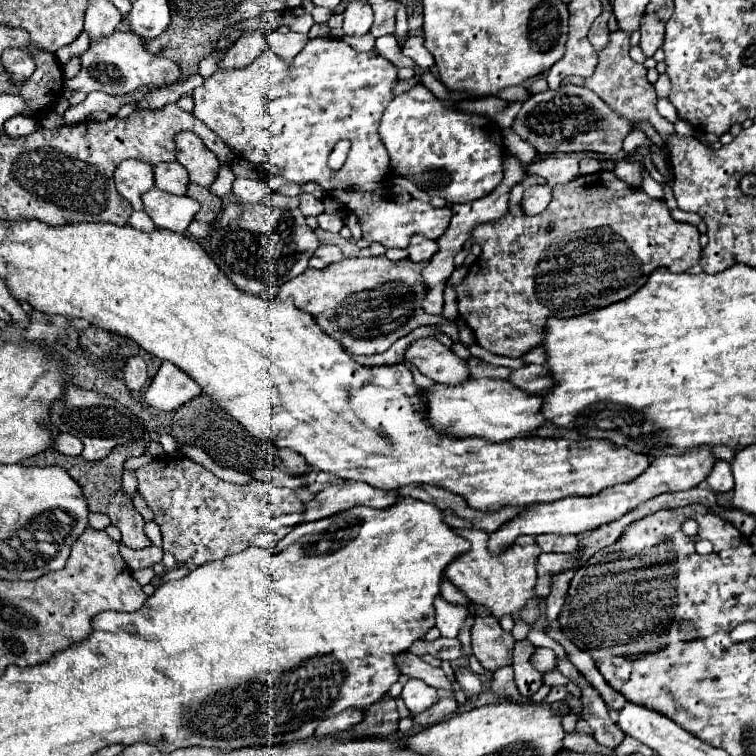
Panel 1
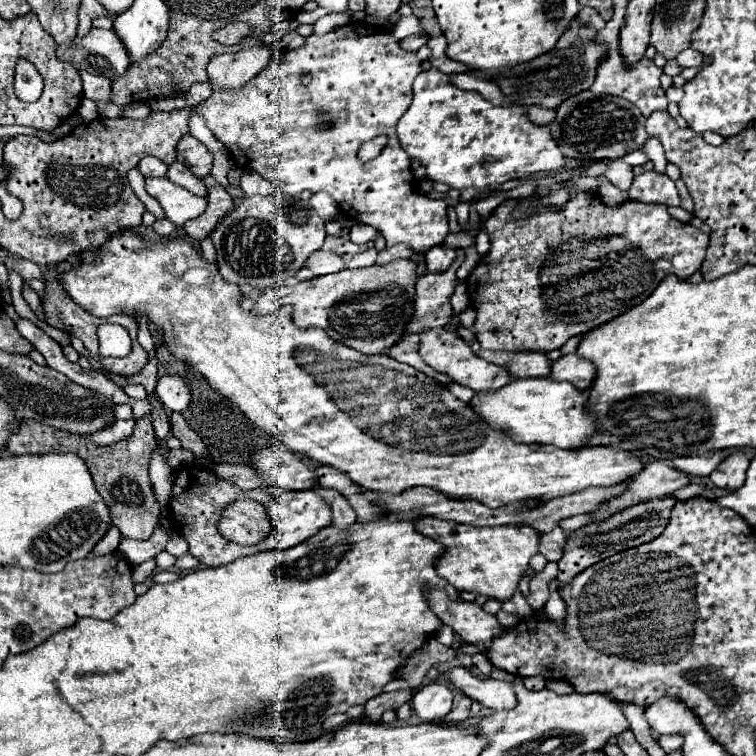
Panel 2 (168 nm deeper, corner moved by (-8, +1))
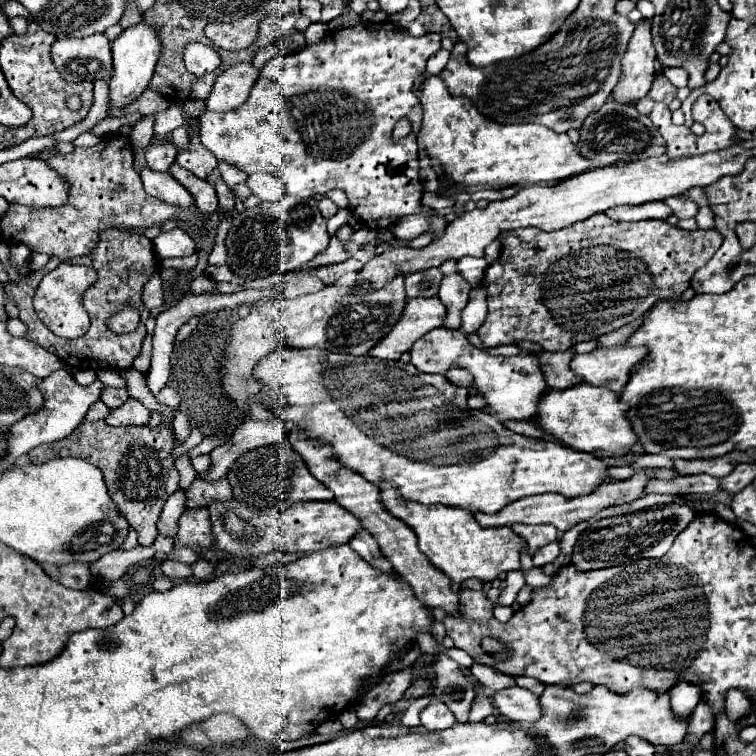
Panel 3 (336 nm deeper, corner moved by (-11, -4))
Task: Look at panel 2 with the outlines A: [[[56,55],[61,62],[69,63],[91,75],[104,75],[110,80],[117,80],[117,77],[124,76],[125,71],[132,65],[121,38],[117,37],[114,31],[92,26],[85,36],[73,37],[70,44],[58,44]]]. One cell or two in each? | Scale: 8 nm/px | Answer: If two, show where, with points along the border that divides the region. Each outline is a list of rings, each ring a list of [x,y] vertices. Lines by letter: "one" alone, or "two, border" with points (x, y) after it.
A: one

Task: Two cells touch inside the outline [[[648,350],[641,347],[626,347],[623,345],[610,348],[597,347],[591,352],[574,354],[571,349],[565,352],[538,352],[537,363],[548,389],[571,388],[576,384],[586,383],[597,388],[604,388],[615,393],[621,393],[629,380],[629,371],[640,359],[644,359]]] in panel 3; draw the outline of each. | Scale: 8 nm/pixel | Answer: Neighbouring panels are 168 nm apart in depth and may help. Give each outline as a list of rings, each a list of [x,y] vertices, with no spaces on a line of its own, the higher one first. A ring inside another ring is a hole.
[[[623,345],[597,347],[587,354],[575,354],[569,365],[583,383],[621,393],[629,380],[629,371],[647,352],[645,348]]]
[[[569,349],[565,352],[538,352],[537,363],[540,365],[541,374],[548,385],[548,389],[571,388],[583,383],[583,379],[577,377],[570,370],[569,362],[575,354]]]

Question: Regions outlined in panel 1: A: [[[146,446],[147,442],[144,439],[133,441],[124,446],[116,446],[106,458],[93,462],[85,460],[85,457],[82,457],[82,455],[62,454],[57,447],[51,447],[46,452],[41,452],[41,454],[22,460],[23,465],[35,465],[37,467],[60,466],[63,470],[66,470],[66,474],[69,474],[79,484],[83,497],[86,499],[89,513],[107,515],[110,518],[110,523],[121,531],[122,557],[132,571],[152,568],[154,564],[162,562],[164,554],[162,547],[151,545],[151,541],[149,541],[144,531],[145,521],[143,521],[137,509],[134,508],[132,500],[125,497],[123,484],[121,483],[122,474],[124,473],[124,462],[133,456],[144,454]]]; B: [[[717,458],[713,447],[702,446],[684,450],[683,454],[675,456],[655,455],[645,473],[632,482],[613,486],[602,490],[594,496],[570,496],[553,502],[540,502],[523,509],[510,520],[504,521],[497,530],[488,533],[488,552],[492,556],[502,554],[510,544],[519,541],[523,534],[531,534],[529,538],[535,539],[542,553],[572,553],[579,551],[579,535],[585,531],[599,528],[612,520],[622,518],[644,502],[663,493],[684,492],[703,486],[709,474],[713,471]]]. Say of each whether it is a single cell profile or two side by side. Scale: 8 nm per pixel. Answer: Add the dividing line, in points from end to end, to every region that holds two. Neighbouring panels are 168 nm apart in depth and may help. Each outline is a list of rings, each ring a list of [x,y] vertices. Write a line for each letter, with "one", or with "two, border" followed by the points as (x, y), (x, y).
A: two, border (121, 545), (123, 544), (133, 549), (152, 545)
B: two, border (578, 536), (574, 533), (548, 532), (537, 534), (533, 538)

